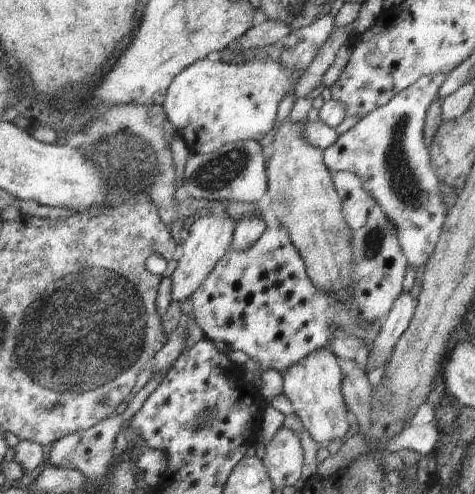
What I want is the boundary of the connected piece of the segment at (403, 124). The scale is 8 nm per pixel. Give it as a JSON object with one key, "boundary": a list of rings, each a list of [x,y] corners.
{"boundary":[[[440,74],[422,76],[418,82],[400,92],[384,107],[374,110],[358,121],[356,125],[340,136],[336,144],[324,151],[325,161],[331,172],[349,171],[364,180],[364,189],[371,194],[380,209],[395,225],[400,247],[407,257],[408,265],[415,270],[424,267],[431,258],[445,224],[444,204],[440,200],[439,176],[435,172],[431,154],[428,154],[428,148],[424,146],[424,138],[422,138],[426,110],[439,91],[440,84],[443,84],[445,76]]]}

